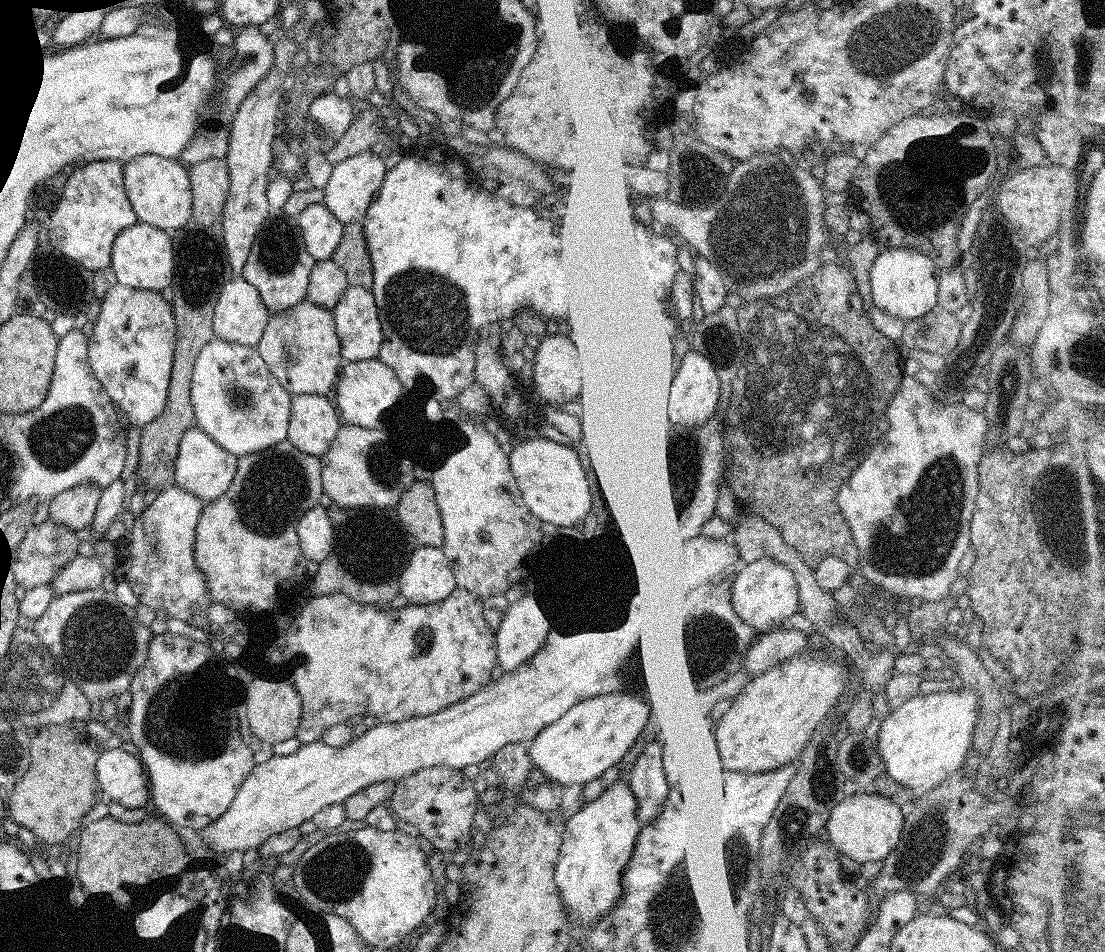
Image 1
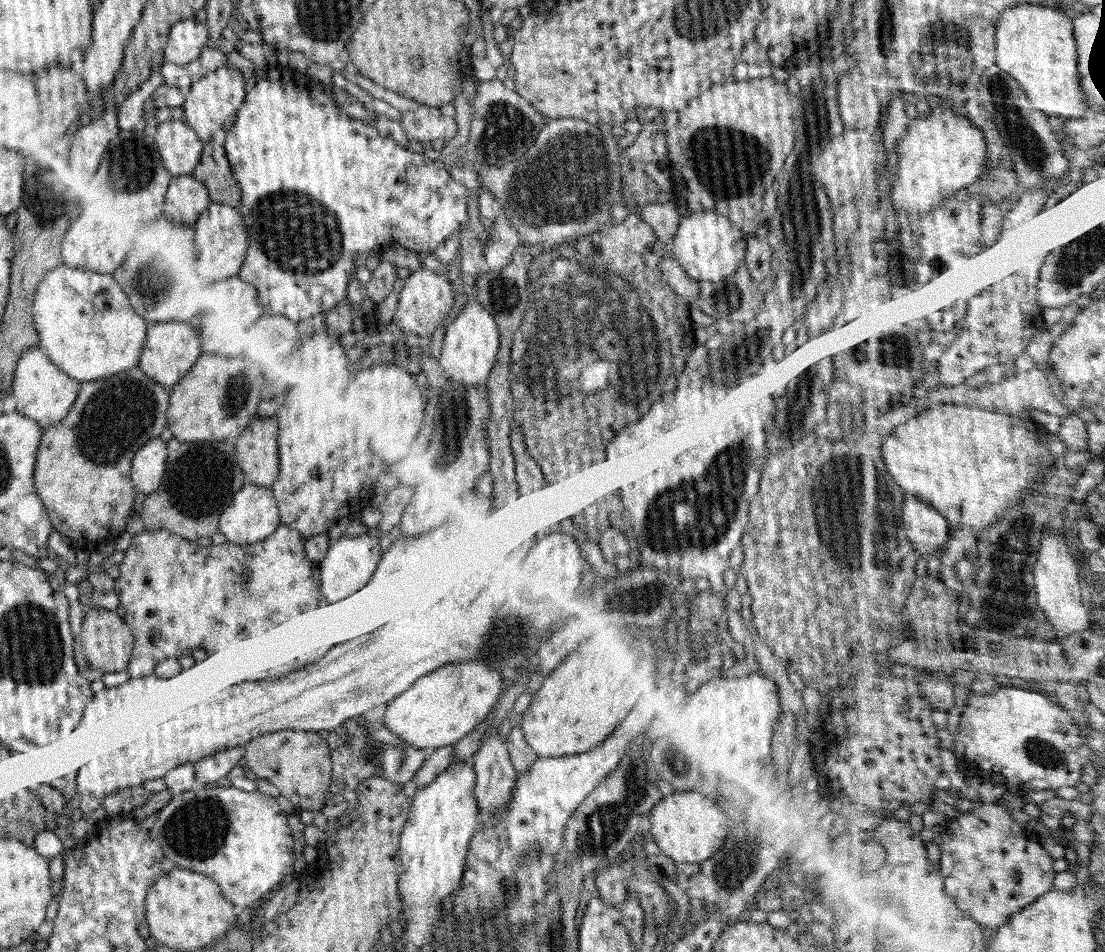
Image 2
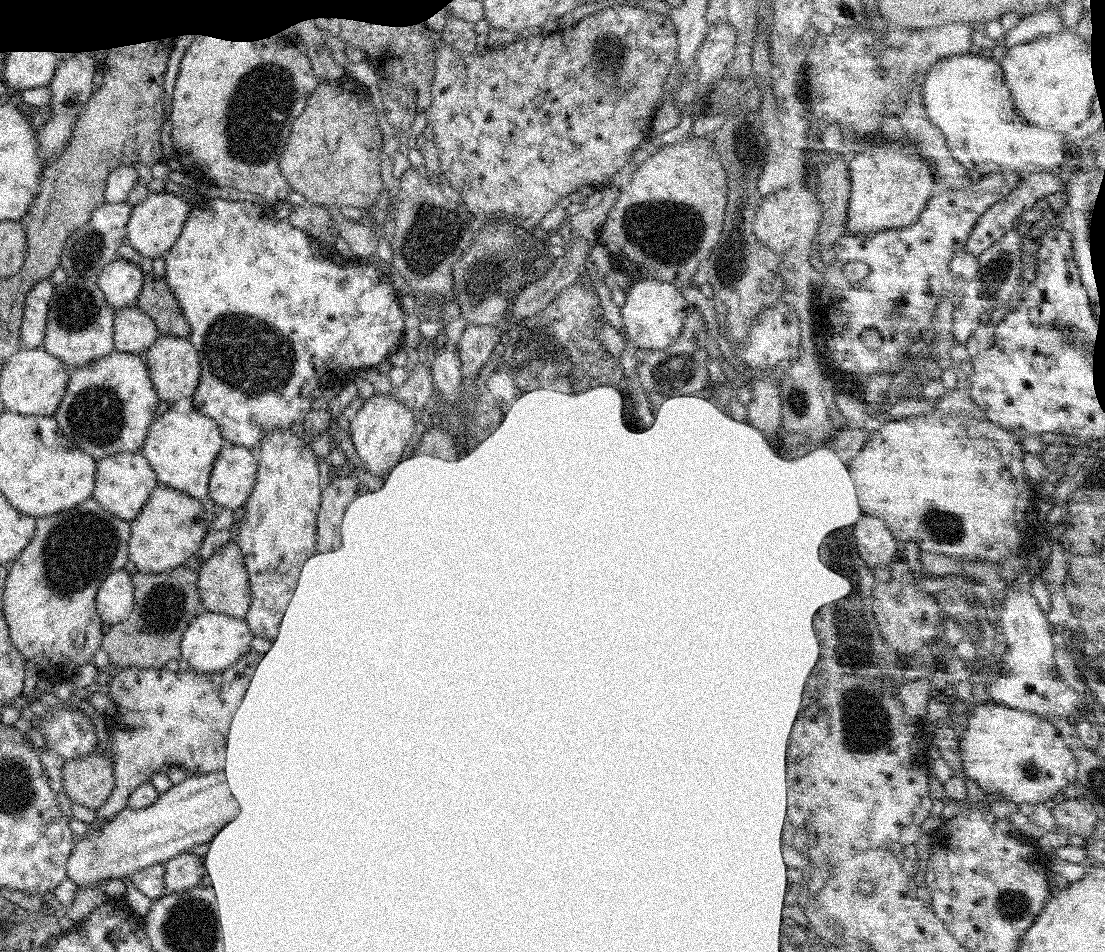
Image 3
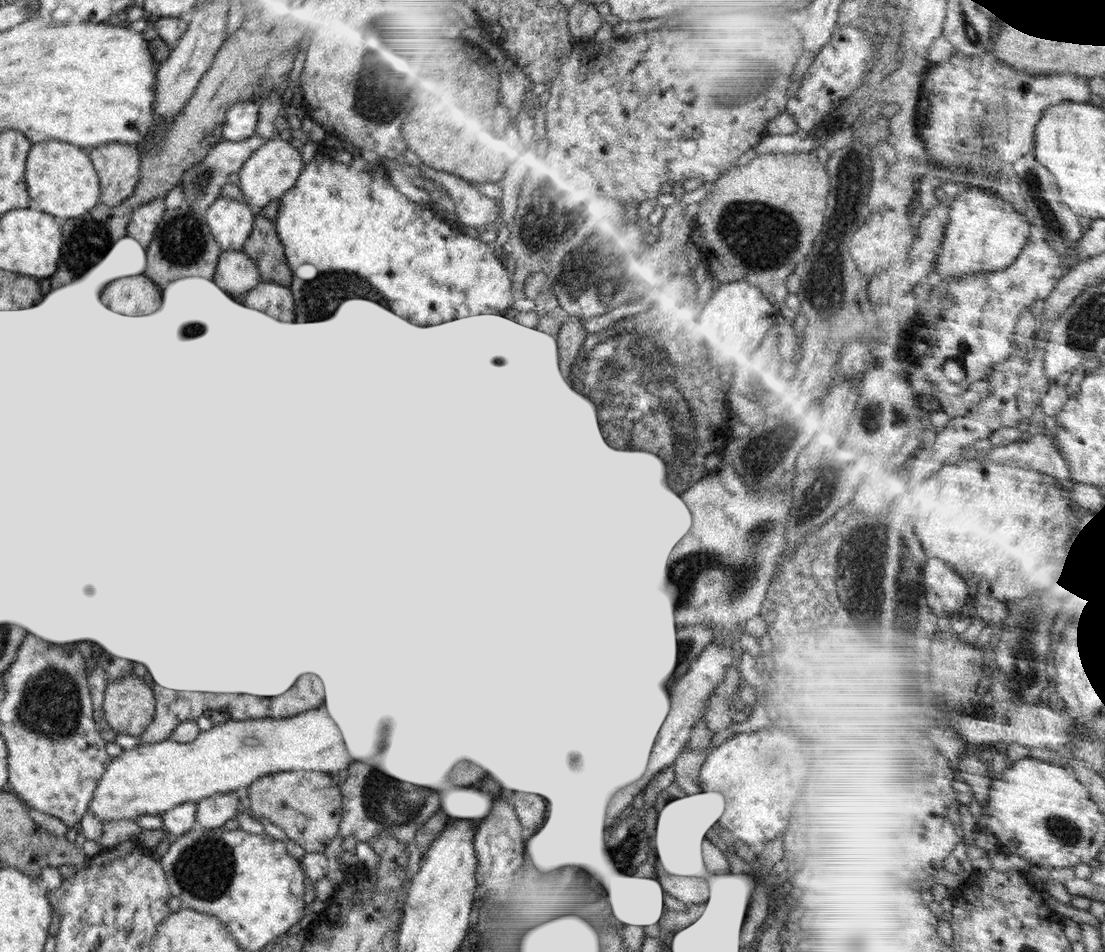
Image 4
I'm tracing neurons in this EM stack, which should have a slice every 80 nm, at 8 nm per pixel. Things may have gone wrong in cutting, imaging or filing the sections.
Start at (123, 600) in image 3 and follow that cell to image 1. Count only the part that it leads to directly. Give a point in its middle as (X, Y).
(315, 532)

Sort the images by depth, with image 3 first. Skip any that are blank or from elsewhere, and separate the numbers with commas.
3, 4, 2, 1

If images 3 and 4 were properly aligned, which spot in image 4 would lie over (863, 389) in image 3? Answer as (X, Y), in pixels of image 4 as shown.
(938, 420)

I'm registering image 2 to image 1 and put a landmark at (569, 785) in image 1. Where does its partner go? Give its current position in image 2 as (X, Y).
(414, 753)

